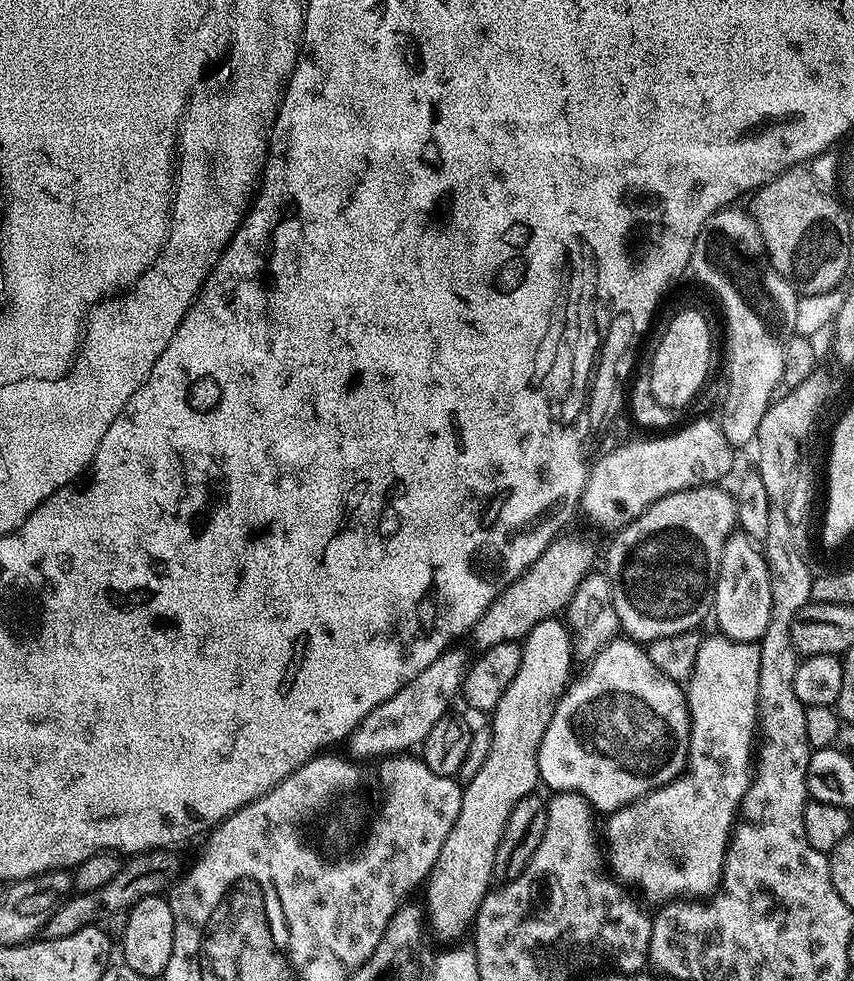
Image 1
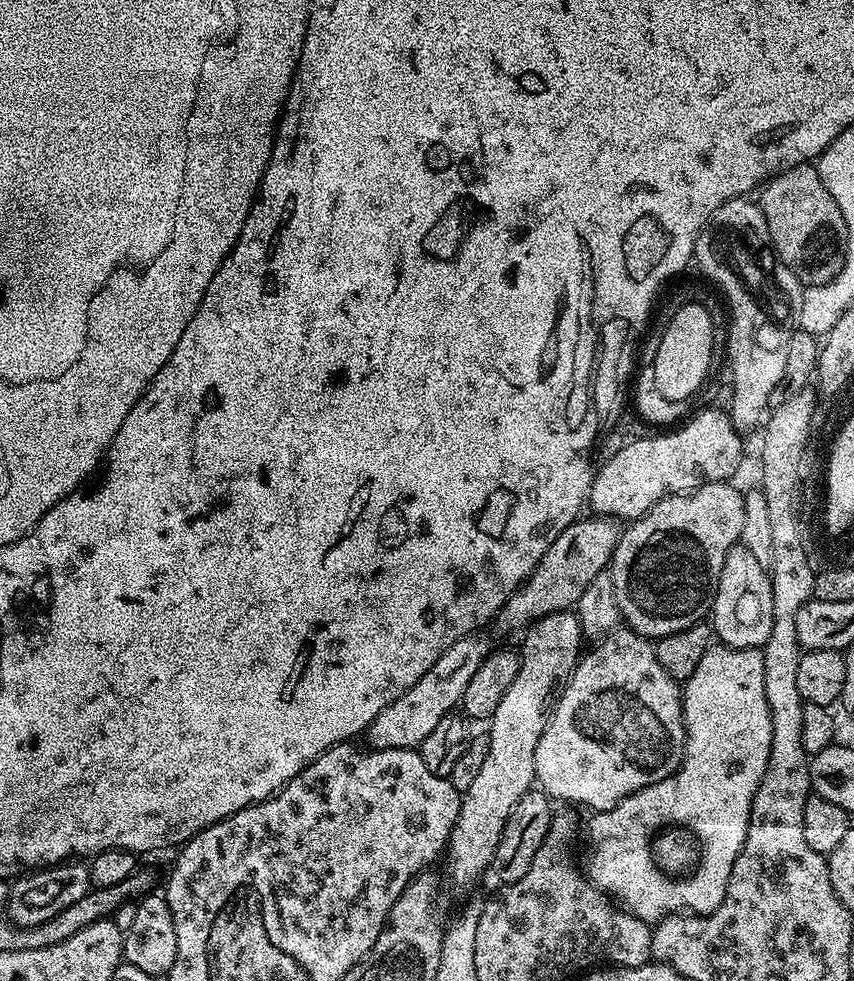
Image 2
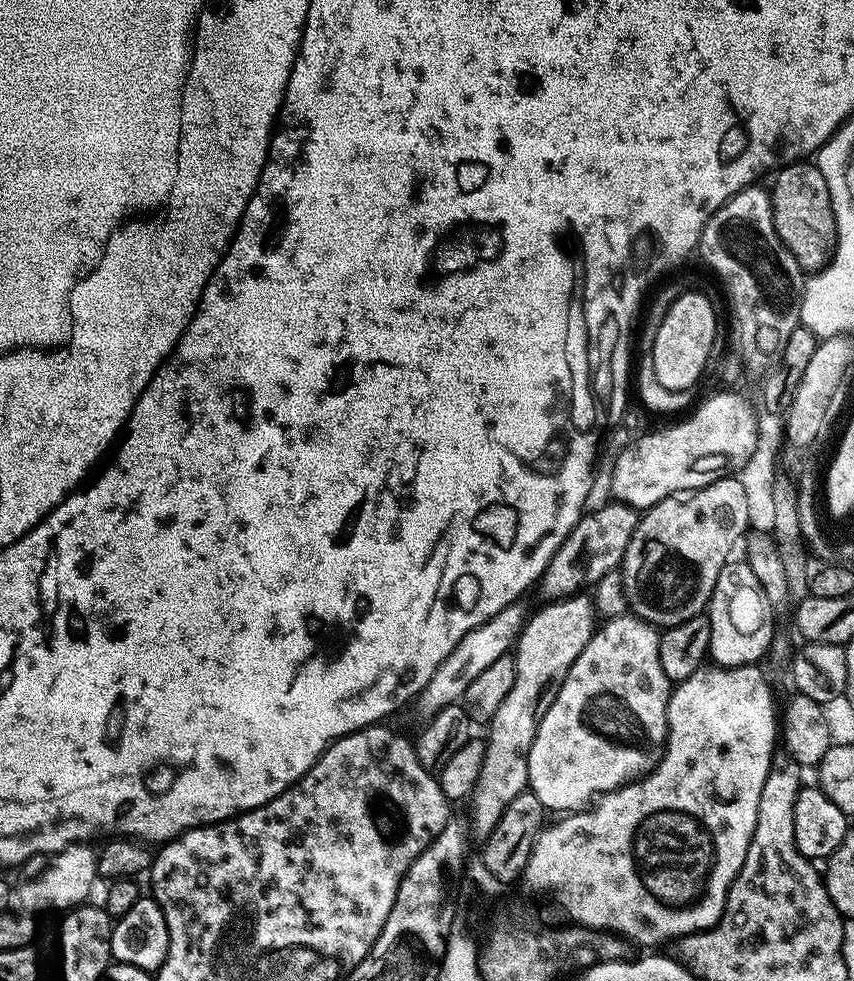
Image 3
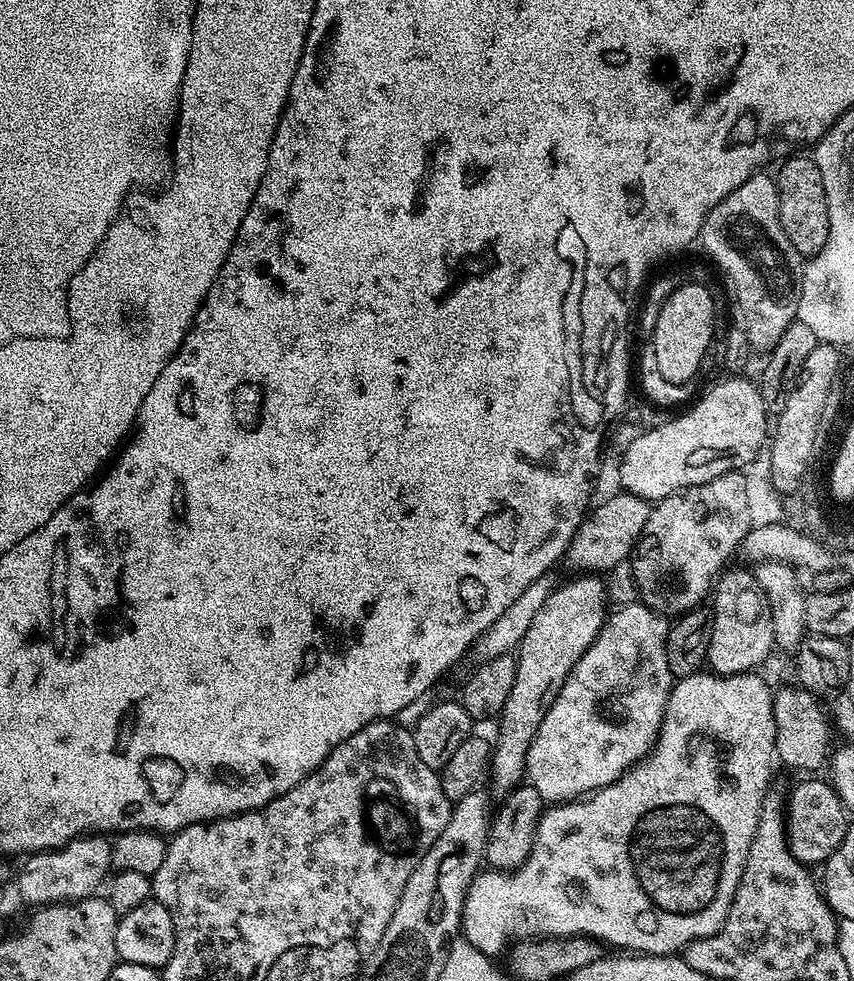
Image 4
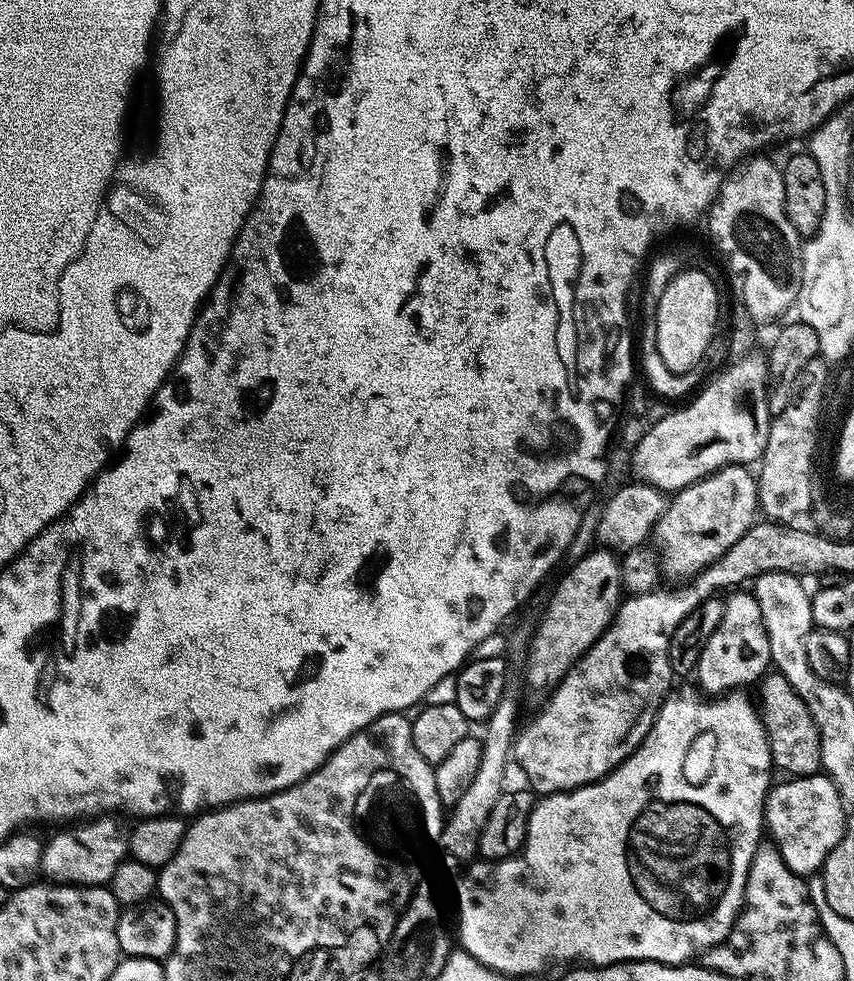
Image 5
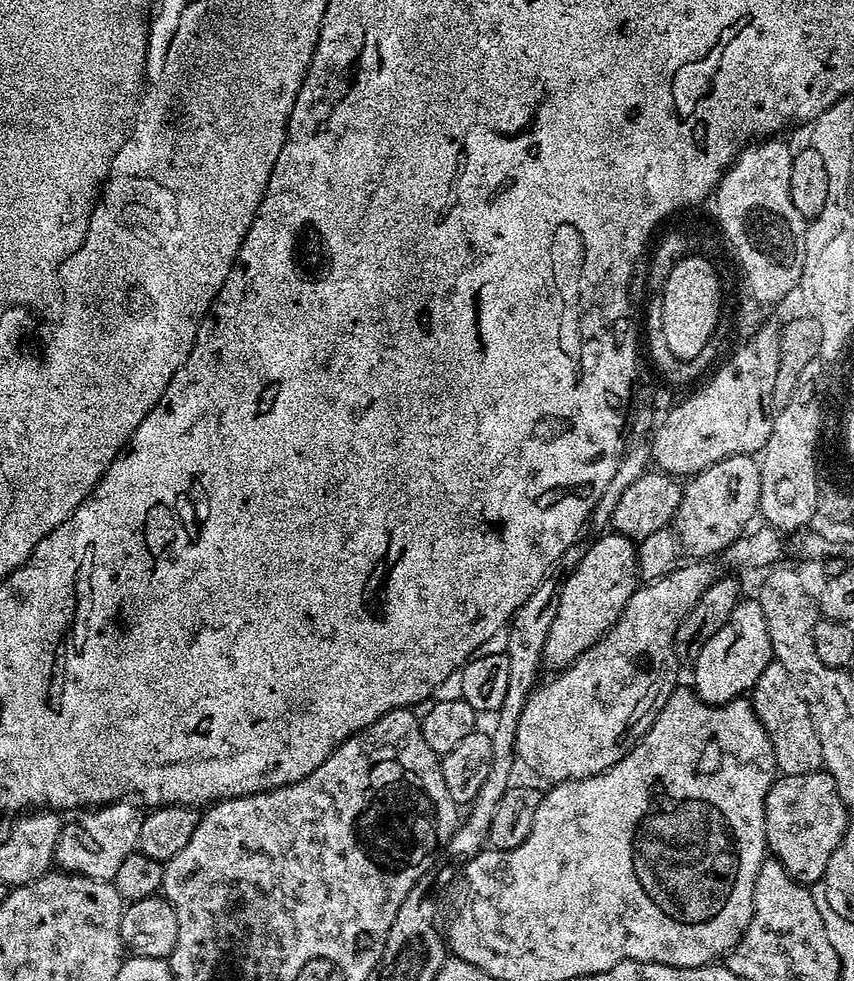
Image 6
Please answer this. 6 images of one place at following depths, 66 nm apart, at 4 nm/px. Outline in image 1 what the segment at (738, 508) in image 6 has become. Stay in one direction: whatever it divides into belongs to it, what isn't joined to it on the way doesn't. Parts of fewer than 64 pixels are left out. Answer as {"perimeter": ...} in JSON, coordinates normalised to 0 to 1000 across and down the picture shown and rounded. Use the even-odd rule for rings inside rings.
{"perimeter":[[[826,495],[822,497],[804,497],[797,502],[790,502],[783,506],[778,506],[770,512],[761,515],[752,525],[742,528],[737,534],[727,538],[725,542],[715,547],[717,556],[712,559],[712,579],[710,578],[710,586],[714,597],[717,598],[717,609],[719,610],[719,622],[724,622],[724,634],[726,635],[726,644],[734,651],[746,654],[758,654],[760,652],[769,652],[770,650],[780,650],[780,646],[799,646],[819,641],[820,635],[824,631],[835,627],[838,618],[838,594],[841,593],[841,585],[843,584],[843,574],[845,573],[845,561],[850,557],[852,547],[858,545],[859,539],[863,537],[862,511],[858,503],[855,501],[847,502],[843,495]]]}

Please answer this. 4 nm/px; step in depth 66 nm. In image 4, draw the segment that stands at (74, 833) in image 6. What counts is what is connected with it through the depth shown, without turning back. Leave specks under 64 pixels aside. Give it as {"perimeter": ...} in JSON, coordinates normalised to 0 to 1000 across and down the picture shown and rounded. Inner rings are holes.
{"perimeter":[[[104,850],[91,852],[80,860],[74,860],[70,864],[62,864],[50,869],[39,869],[32,874],[28,886],[23,889],[23,894],[18,894],[16,904],[23,911],[25,918],[29,923],[50,924],[53,922],[73,922],[76,919],[93,919],[103,916],[114,908],[112,904],[123,900],[129,889],[131,880],[132,857],[117,850]]]}

